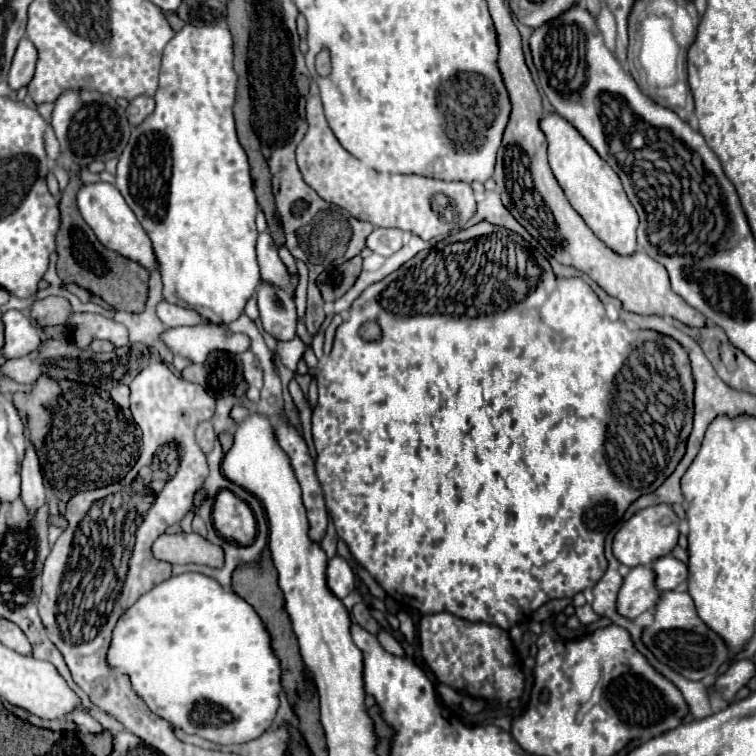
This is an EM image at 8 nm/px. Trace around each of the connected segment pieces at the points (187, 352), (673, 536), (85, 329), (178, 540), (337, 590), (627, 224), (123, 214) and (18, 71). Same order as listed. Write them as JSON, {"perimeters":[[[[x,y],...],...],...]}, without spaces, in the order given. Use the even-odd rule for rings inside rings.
{"perimeters":[[[[202,323],[192,327],[172,327],[160,333],[160,341],[180,357],[192,363],[204,363],[212,351],[242,353],[248,349],[248,337],[232,333],[226,327]]],[[[652,505],[652,507],[636,511],[628,521],[624,521],[624,525],[614,535],[612,553],[620,563],[624,563],[628,567],[650,565],[652,559],[658,559],[660,555],[668,555],[672,551],[672,547],[676,545],[676,541],[678,541],[676,513],[672,511],[670,505]]],[[[70,313],[72,341],[80,349],[88,349],[94,339],[108,339],[116,347],[124,347],[128,341],[126,327],[100,313]]],[[[180,533],[180,535],[160,535],[154,545],[152,553],[160,561],[168,563],[198,563],[208,567],[222,567],[224,565],[224,551],[220,547],[208,543],[198,533]]],[[[338,555],[328,561],[326,579],[328,579],[328,589],[338,599],[344,599],[354,589],[354,573],[352,573],[350,565],[342,557],[338,557]]],[[[556,113],[546,115],[540,121],[540,127],[548,139],[550,167],[560,187],[564,189],[570,205],[578,211],[578,215],[586,221],[586,225],[604,245],[608,245],[618,255],[632,255],[638,247],[636,243],[638,215],[626,191],[622,189],[622,183],[616,171],[596,153],[596,149],[564,117]]],[[[98,181],[98,183],[84,185],[76,195],[76,203],[78,203],[80,215],[92,227],[92,231],[96,233],[98,241],[104,247],[108,247],[132,261],[138,261],[146,269],[156,269],[156,259],[154,259],[154,251],[152,251],[152,243],[150,243],[148,235],[144,233],[136,215],[132,213],[132,209],[128,207],[124,197],[112,183]]],[[[22,39],[8,75],[8,85],[12,91],[18,91],[20,87],[26,87],[32,81],[34,65],[36,65],[36,47],[28,39]]]]}

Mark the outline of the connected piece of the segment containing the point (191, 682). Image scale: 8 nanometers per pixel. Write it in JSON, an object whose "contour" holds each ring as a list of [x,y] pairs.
{"contour":[[[182,573],[182,575],[174,575],[162,583],[158,583],[156,587],[152,587],[148,593],[144,593],[130,609],[124,611],[124,615],[118,619],[114,631],[112,631],[112,641],[110,641],[110,649],[106,655],[106,661],[110,667],[118,669],[122,675],[126,675],[132,683],[132,689],[138,693],[138,697],[148,705],[148,709],[152,713],[156,713],[158,717],[162,717],[164,721],[168,721],[174,729],[182,729],[186,733],[198,735],[202,739],[208,739],[212,743],[220,743],[220,745],[232,745],[232,743],[246,743],[252,741],[256,737],[260,737],[272,723],[274,713],[278,709],[278,695],[282,691],[280,687],[280,663],[276,659],[276,655],[270,649],[270,637],[260,621],[260,617],[256,615],[256,611],[234,593],[232,589],[232,578],[230,575],[230,587],[222,589],[214,579],[202,575],[202,573]]]}

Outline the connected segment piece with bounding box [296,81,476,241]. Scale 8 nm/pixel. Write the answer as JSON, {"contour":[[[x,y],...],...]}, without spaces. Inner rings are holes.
{"contour":[[[314,81],[310,83],[310,93],[306,97],[306,117],[308,131],[296,149],[298,169],[304,181],[324,201],[346,209],[352,217],[370,221],[374,227],[394,227],[410,231],[420,239],[430,241],[438,235],[446,237],[452,231],[452,225],[464,227],[466,221],[476,213],[474,191],[468,183],[446,183],[422,175],[378,173],[352,157],[328,127],[318,85]]]}

